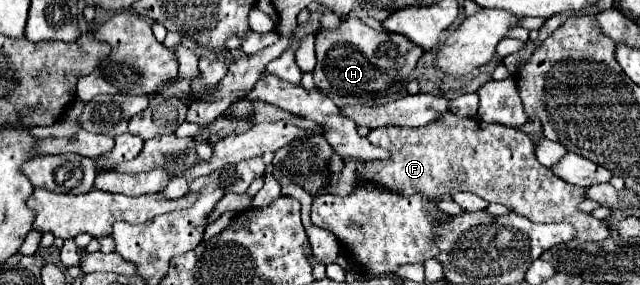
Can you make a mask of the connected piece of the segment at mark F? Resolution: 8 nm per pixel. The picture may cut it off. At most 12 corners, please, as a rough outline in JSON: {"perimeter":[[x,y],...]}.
{"perimeter":[[449,114],[371,130],[385,162],[345,162],[339,184],[471,192],[577,238],[611,230],[579,212],[586,188],[541,166],[521,130]]}

